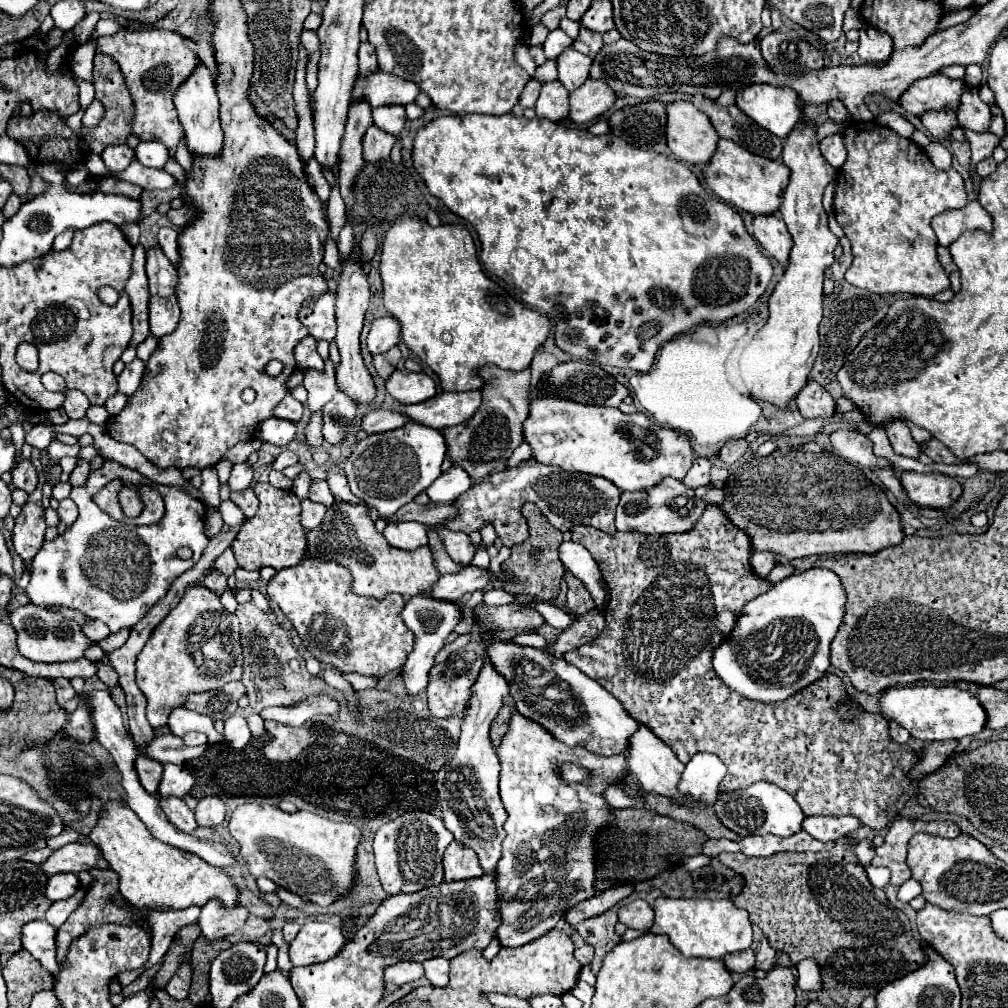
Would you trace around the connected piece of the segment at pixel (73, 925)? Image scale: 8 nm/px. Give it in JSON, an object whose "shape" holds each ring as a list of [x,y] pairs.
{"shape":[[[90,868],[88,874],[92,876],[92,882],[86,890],[84,902],[70,914],[70,918],[64,922],[64,926],[60,926],[56,932],[56,960],[58,960],[58,964],[66,962],[66,954],[70,950],[70,944],[76,942],[80,936],[84,936],[92,924],[138,924],[138,926],[146,928],[146,924],[144,924],[144,920],[148,916],[146,908],[134,908],[134,906],[124,908],[114,902],[114,894],[118,892],[118,876],[114,870]]]}

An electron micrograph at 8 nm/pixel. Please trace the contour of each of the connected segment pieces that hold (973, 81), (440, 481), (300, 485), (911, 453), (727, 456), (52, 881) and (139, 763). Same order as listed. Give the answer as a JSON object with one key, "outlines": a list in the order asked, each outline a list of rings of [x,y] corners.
{"outlines":[[[[970,64],[966,66],[966,76],[964,76],[964,82],[968,86],[978,86],[982,80],[982,70],[980,70],[980,64]]],[[[452,466],[440,478],[434,480],[434,484],[426,490],[426,494],[436,504],[448,504],[454,502],[458,496],[462,496],[468,488],[472,488],[472,478],[468,476],[468,472],[464,472],[464,468]]],[[[302,470],[296,478],[294,478],[294,486],[292,486],[292,492],[300,498],[300,500],[304,500],[304,498],[308,498],[308,488],[310,488],[310,482],[312,482],[312,478],[310,478],[310,474],[306,472],[306,470]]],[[[892,422],[892,424],[886,424],[886,434],[894,446],[894,452],[896,454],[902,454],[902,456],[908,456],[908,458],[914,458],[918,460],[920,456],[920,446],[914,442],[912,434],[910,434],[910,428],[904,424],[904,422]]],[[[732,440],[732,442],[726,442],[726,444],[722,446],[718,458],[720,458],[720,462],[724,462],[726,466],[732,466],[732,464],[736,464],[746,452],[748,452],[748,444],[746,444],[744,440],[736,440],[736,442]]],[[[54,874],[54,876],[48,878],[44,896],[50,902],[58,902],[58,900],[64,900],[64,898],[72,896],[76,890],[78,890],[76,874]]],[[[138,756],[134,760],[134,768],[138,772],[138,778],[140,778],[140,784],[144,786],[144,790],[148,794],[154,794],[158,792],[158,784],[160,784],[160,776],[162,776],[162,764],[154,758],[146,758],[146,756]]]]}

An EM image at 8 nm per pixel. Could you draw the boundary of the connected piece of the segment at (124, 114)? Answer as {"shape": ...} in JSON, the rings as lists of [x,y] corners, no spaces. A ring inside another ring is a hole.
{"shape":[[[106,54],[94,56],[94,90],[96,90],[96,98],[100,98],[106,108],[104,124],[100,124],[100,128],[94,128],[92,132],[86,132],[82,128],[82,134],[84,134],[84,140],[90,144],[90,150],[94,154],[100,154],[106,146],[124,144],[126,138],[130,136],[130,122],[132,122],[132,100],[130,100],[130,92],[124,84],[124,76],[122,76],[120,68],[116,66],[116,62]]]}

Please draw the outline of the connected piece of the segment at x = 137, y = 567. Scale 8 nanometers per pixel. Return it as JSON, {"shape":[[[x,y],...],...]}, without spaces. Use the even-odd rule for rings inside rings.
{"shape":[[[106,460],[102,468],[90,472],[86,484],[72,488],[70,498],[80,508],[80,514],[68,530],[42,544],[34,556],[30,584],[26,588],[32,604],[40,608],[64,606],[80,610],[82,614],[104,622],[110,632],[118,632],[124,626],[132,628],[144,618],[146,612],[168,592],[170,584],[200,560],[208,546],[204,534],[206,504],[178,486],[154,484],[166,502],[166,514],[158,524],[132,528],[110,516],[94,514],[92,494],[114,478],[122,478],[126,484],[138,484],[138,480],[144,480],[140,472]],[[182,546],[188,546],[194,552],[190,560],[180,560],[176,556],[176,550]]]}

